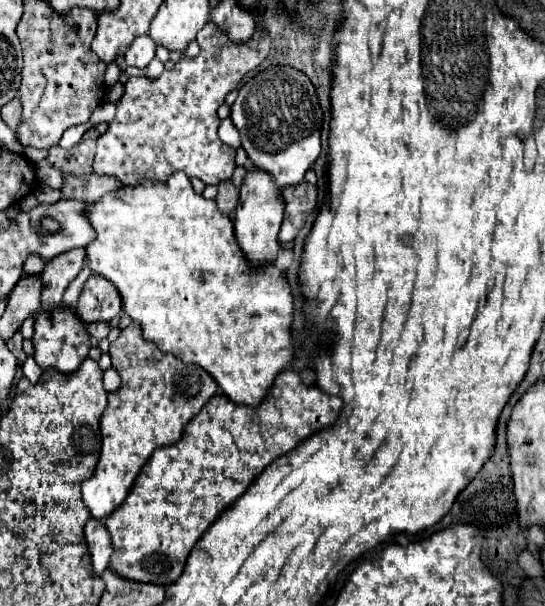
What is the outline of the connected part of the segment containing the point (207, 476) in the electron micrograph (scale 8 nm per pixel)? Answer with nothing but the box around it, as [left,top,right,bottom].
[106,371,342,585]

